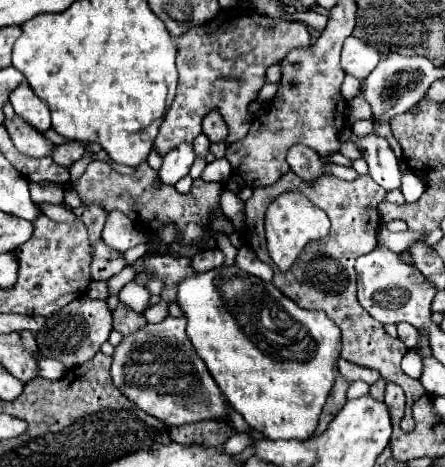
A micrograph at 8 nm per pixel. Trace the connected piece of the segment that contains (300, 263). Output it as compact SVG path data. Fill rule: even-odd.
M287 172L285 176L281 176L279 182L275 182L273 186L263 186L263 188L255 188L253 196L245 202L245 228L243 228L243 236L247 236L247 244L249 248L255 250L255 254L265 262L265 258L269 258L267 254L267 246L265 246L265 212L267 206L281 194L285 192L301 192L305 194L317 208L321 208L329 220L331 220L331 232L321 238L311 242L313 244L313 252L311 252L311 244L305 246L305 250L301 252L295 266L289 272L279 272L277 268L273 270L273 284L287 296L291 298L297 306L307 308L307 310L323 310L327 316L331 316L331 320L339 326L341 334L343 334L343 352L341 358L345 358L347 362L359 364L359 366L367 366L373 370L379 370L379 374L387 380L387 382L395 382L405 390L407 396L407 410L405 410L405 418L401 422L401 428L405 432L411 432L415 428L413 422L413 402L425 394L425 388L419 384L419 380L409 378L403 370L401 370L401 358L407 352L407 346L399 340L399 338L391 338L387 336L387 332L383 330L383 324L379 324L375 318L371 318L357 302L355 296L355 270L353 264L359 256L369 254L373 248L377 248L377 240L375 240L375 230L379 226L379 214L377 214L377 206L385 200L387 190L381 188L379 184L375 184L375 180L371 180L367 174L365 176L357 176L357 180L341 180L341 178L333 178L333 176L323 176L319 182L315 182L313 186L303 184L303 180L299 180L299 176L295 176L293 172Z

